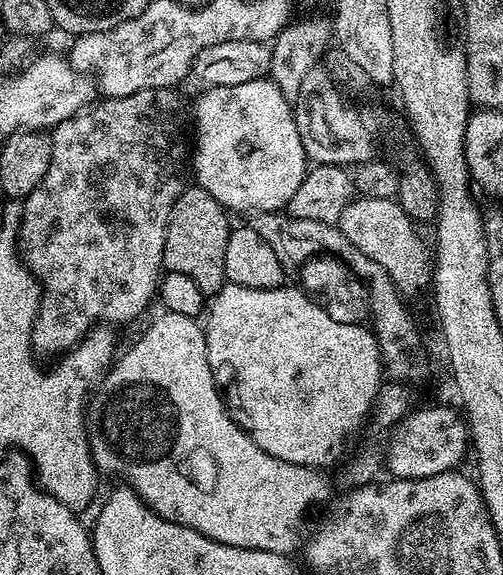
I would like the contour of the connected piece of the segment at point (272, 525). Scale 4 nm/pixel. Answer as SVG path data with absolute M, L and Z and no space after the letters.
M167 311L160 312L158 318L127 347L117 354L116 360L106 376L102 378L88 405L88 432L90 435L90 454L94 457L94 466L99 474L111 473L114 477L123 477L129 488L138 492L141 499L153 513L159 513L164 519L172 523L180 523L189 529L200 531L213 541L219 541L232 547L244 547L256 551L272 551L273 553L293 554L293 549L303 540L302 516L306 509L325 502L331 496L330 485L326 482L325 472L308 465L293 465L284 459L276 459L268 455L268 451L261 449L246 433L246 430L234 420L223 394L220 392L208 363L206 350L206 335L203 326L195 318L188 315L174 314Z

